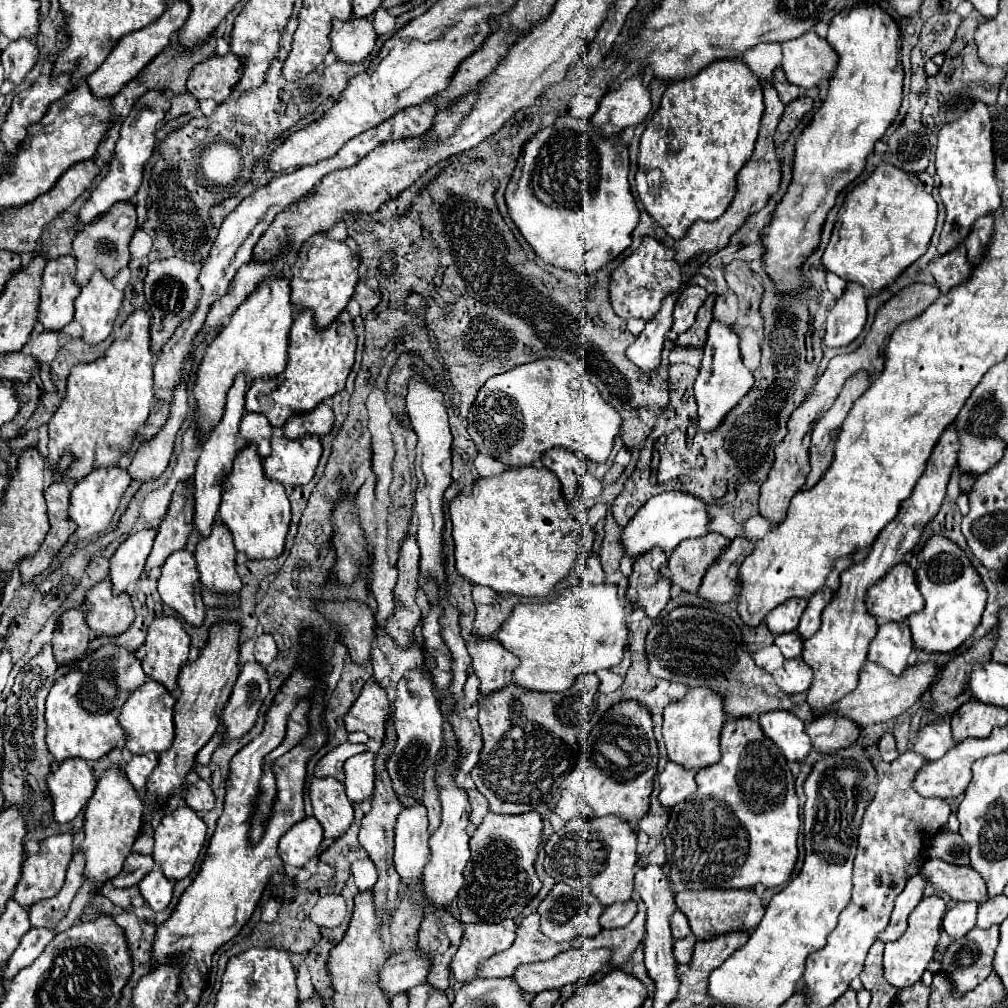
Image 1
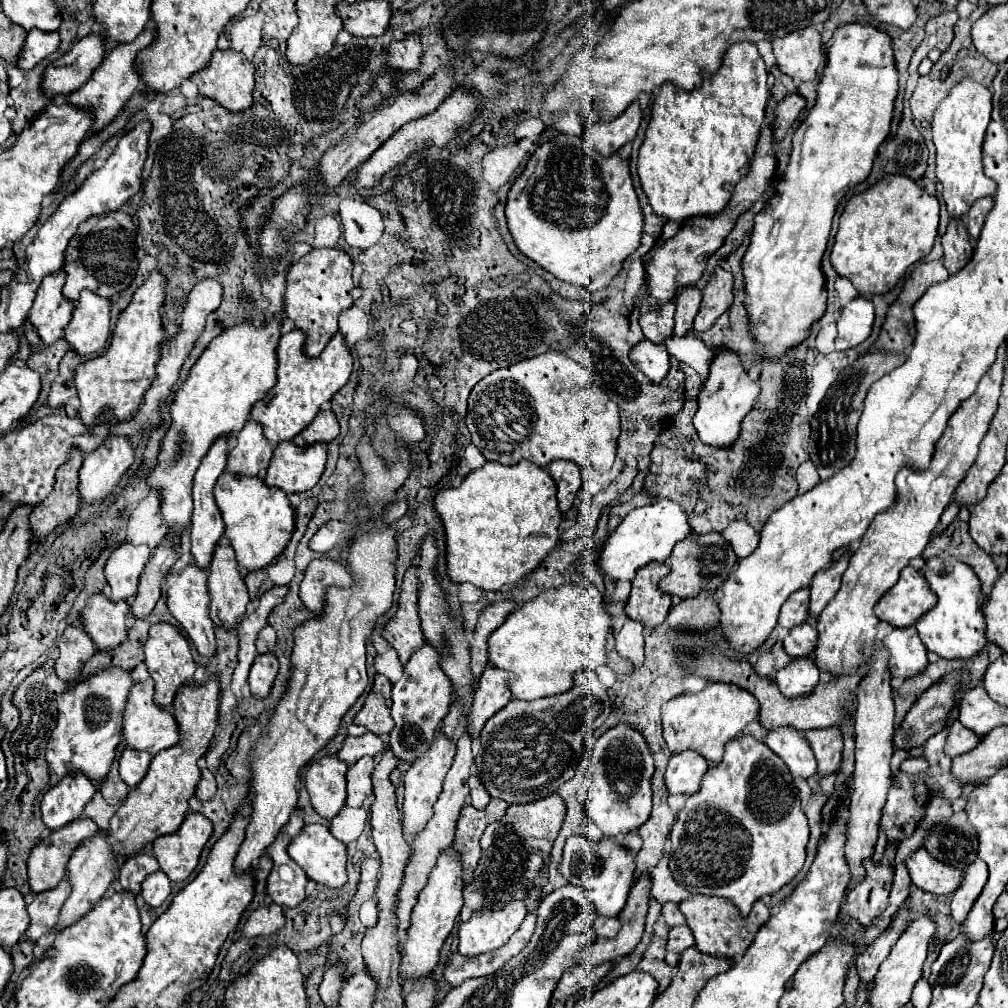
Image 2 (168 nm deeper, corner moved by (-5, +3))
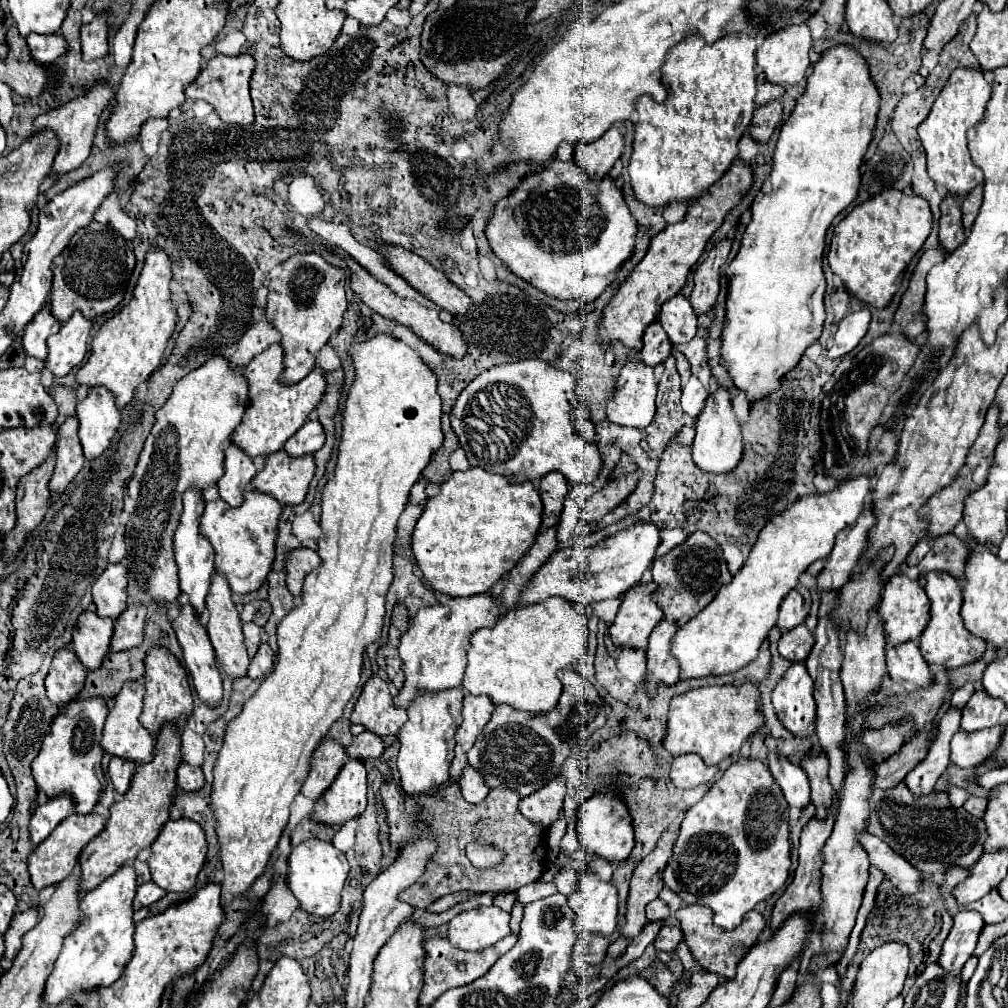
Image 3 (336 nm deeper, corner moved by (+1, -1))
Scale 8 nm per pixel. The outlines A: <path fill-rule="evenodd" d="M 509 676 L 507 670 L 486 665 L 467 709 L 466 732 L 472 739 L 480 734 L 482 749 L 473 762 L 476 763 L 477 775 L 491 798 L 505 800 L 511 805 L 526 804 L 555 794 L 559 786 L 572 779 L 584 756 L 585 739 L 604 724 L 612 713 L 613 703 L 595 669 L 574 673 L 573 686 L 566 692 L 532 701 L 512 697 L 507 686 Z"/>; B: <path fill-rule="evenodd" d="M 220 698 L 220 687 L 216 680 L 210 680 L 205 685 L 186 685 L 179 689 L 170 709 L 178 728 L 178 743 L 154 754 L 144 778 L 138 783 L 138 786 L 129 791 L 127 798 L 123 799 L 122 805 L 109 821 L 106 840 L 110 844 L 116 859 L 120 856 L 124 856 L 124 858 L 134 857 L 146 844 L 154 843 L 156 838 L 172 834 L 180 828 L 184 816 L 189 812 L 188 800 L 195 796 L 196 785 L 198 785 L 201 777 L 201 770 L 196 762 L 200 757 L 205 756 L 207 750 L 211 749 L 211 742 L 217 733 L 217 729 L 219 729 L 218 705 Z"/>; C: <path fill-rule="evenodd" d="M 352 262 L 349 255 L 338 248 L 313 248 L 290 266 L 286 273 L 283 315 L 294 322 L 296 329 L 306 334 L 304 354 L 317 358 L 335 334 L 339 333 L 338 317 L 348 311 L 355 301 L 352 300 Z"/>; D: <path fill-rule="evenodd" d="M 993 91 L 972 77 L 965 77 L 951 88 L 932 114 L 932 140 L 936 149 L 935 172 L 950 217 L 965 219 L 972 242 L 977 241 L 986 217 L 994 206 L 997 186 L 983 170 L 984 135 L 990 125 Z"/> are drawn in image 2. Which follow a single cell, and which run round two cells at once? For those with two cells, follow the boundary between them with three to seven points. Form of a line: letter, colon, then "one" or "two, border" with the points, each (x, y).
A: two, border (513, 698), (484, 723), (479, 731), (480, 733)
B: one
C: one
D: two, border (992, 196), (980, 197), (969, 208), (964, 217)

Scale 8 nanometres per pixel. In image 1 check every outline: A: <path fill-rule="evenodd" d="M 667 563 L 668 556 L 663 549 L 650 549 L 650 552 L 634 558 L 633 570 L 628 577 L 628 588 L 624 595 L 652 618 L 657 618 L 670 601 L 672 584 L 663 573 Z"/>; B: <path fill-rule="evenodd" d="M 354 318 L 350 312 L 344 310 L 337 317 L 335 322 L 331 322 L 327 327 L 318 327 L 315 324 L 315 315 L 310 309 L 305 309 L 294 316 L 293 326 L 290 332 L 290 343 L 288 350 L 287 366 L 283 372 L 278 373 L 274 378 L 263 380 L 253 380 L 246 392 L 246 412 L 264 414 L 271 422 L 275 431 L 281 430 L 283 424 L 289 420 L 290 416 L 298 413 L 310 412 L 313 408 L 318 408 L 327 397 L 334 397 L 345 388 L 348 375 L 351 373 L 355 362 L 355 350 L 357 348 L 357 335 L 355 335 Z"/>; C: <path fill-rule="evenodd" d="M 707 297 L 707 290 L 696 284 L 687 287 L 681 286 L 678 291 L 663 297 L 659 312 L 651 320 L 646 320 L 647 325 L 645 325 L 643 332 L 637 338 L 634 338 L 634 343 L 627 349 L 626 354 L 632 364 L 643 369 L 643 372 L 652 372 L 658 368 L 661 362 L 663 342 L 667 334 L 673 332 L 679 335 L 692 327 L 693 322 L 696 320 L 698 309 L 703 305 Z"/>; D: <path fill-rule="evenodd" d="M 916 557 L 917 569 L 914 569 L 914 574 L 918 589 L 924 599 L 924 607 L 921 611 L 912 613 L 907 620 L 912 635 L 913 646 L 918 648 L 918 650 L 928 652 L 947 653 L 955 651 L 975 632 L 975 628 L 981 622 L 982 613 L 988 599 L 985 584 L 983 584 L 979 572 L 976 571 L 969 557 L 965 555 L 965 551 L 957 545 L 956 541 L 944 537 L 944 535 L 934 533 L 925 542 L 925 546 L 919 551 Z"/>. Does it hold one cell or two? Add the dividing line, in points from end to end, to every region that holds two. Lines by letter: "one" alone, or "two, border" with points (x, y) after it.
A: one
B: one
C: two, border (684, 287), (674, 300), (671, 315), (671, 331)
D: one

